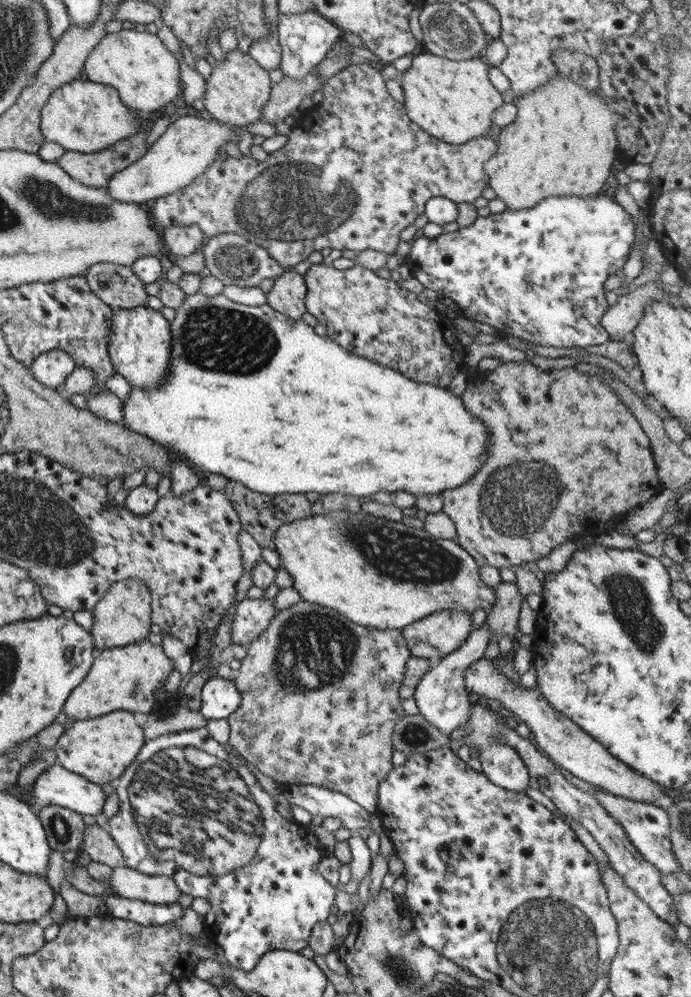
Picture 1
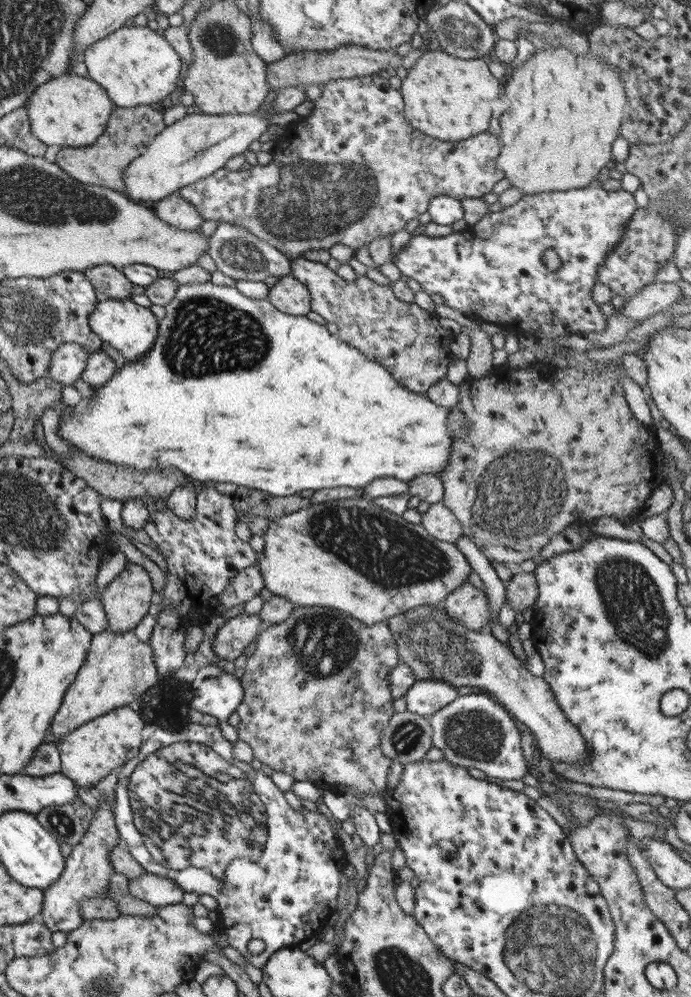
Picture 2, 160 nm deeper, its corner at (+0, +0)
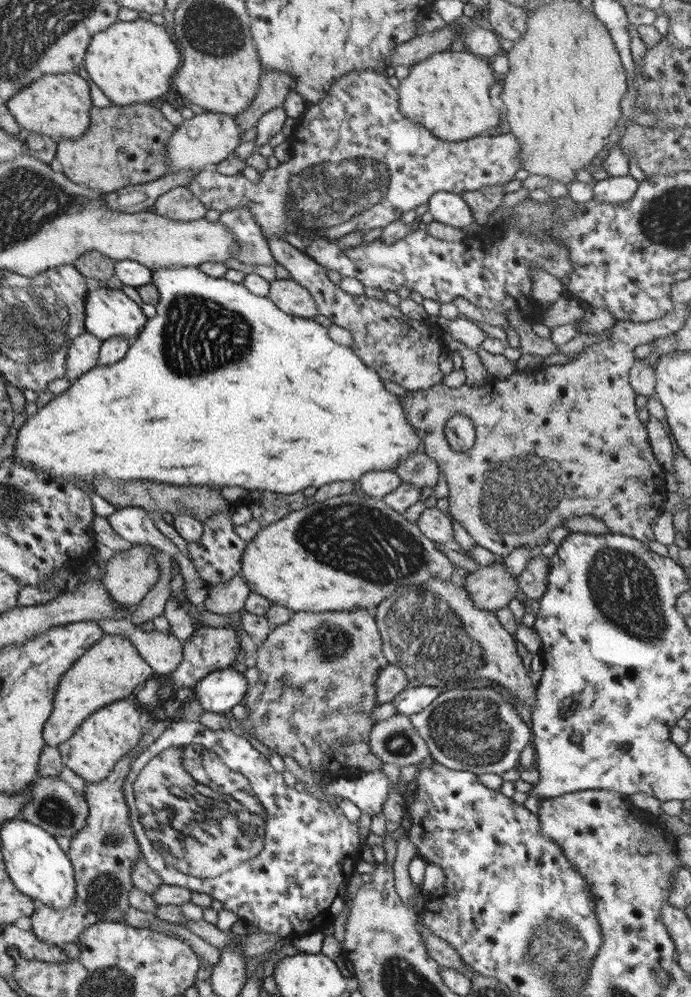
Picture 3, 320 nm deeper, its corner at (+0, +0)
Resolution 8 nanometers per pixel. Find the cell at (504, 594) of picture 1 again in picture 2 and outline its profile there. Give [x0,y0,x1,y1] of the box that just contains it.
[504,573,537,614]

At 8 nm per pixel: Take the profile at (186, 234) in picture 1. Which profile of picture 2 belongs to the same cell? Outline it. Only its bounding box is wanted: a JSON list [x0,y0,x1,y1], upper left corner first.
[153,192,202,231]

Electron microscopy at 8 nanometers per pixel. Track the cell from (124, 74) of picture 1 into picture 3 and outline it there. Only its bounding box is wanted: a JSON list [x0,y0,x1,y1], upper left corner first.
[83,19,181,106]

